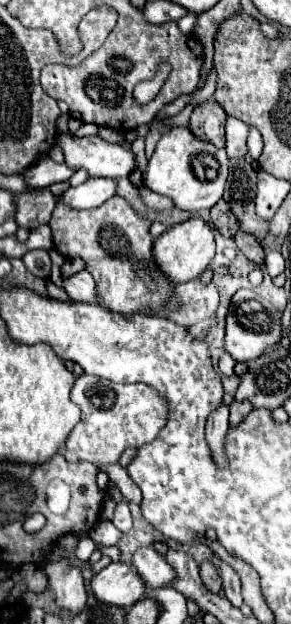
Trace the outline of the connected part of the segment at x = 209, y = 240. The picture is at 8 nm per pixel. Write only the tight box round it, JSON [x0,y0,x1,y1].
[154,216,216,282]

